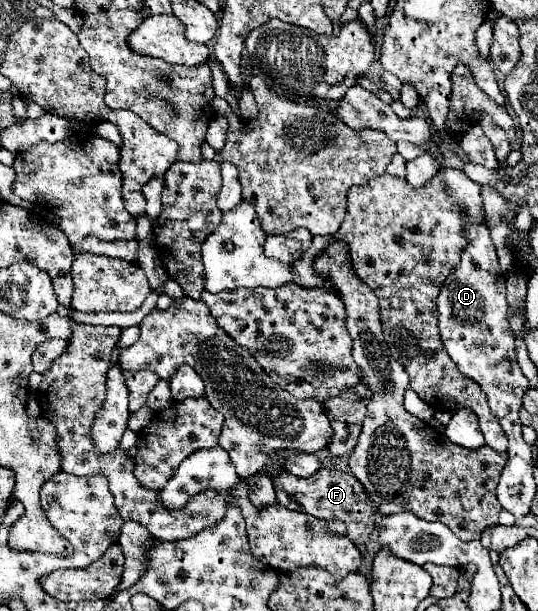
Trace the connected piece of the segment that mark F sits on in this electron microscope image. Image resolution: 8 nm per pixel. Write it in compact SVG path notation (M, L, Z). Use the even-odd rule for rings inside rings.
M327 467L307 479L301 479L301 477L295 477L289 473L281 473L273 481L273 487L275 487L279 503L285 505L287 509L303 511L303 513L309 513L309 515L315 515L321 519L329 519L329 521L343 521L347 527L347 537L355 545L367 543L373 529L375 529L377 509L373 507L373 503L365 495L365 489L361 487L361 483L351 473L327 469Z

